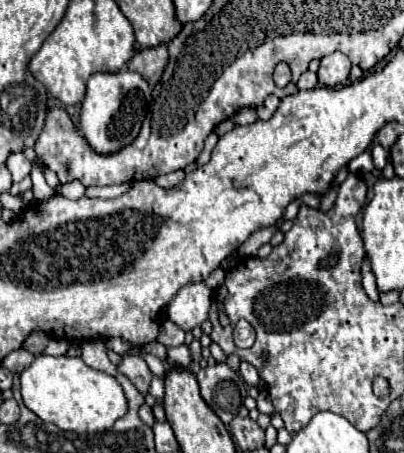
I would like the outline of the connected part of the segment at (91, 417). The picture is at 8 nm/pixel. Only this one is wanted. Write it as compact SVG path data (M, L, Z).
M40 354L20 376L24 404L44 422L52 422L62 430L104 432L128 412L128 400L116 378L94 370L82 358Z

